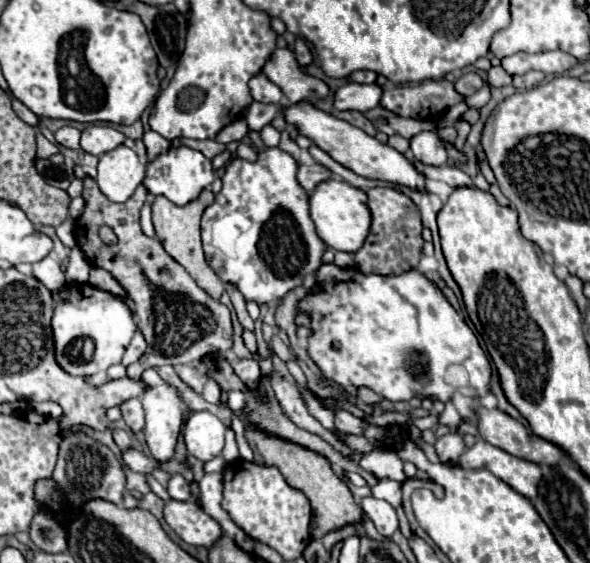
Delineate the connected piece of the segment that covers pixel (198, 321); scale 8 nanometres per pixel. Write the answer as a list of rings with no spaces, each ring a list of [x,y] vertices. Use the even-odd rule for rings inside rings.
[[[84,178],[82,198],[86,200],[86,208],[74,224],[78,246],[86,254],[86,258],[94,266],[108,270],[136,304],[134,310],[138,314],[138,326],[148,342],[148,348],[138,362],[128,366],[128,376],[134,380],[138,380],[146,368],[164,364],[186,364],[202,358],[208,352],[226,352],[232,348],[234,336],[232,314],[228,306],[220,304],[202,288],[198,288],[198,284],[162,248],[158,240],[144,236],[140,228],[140,208],[144,206],[146,196],[146,188],[138,186],[128,202],[110,202],[92,178]],[[102,224],[108,224],[116,232],[116,246],[108,246],[100,240],[98,228]]]

